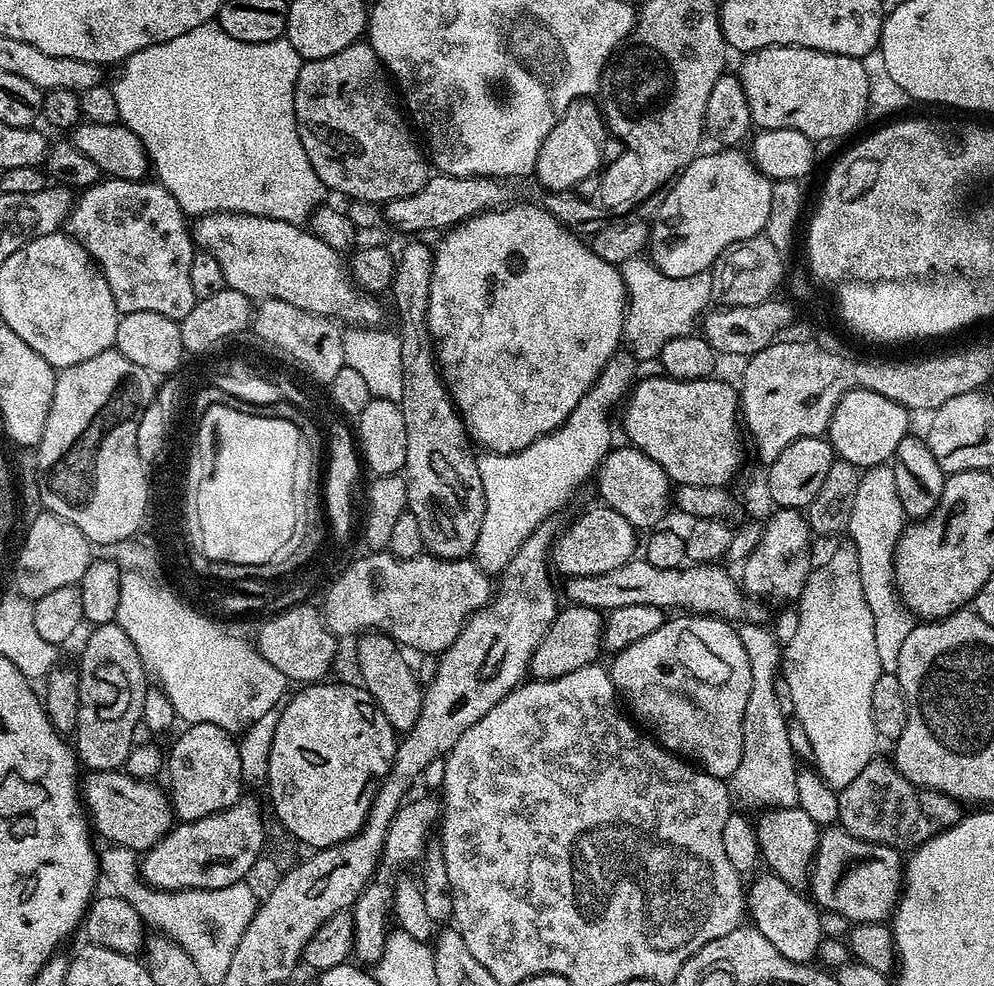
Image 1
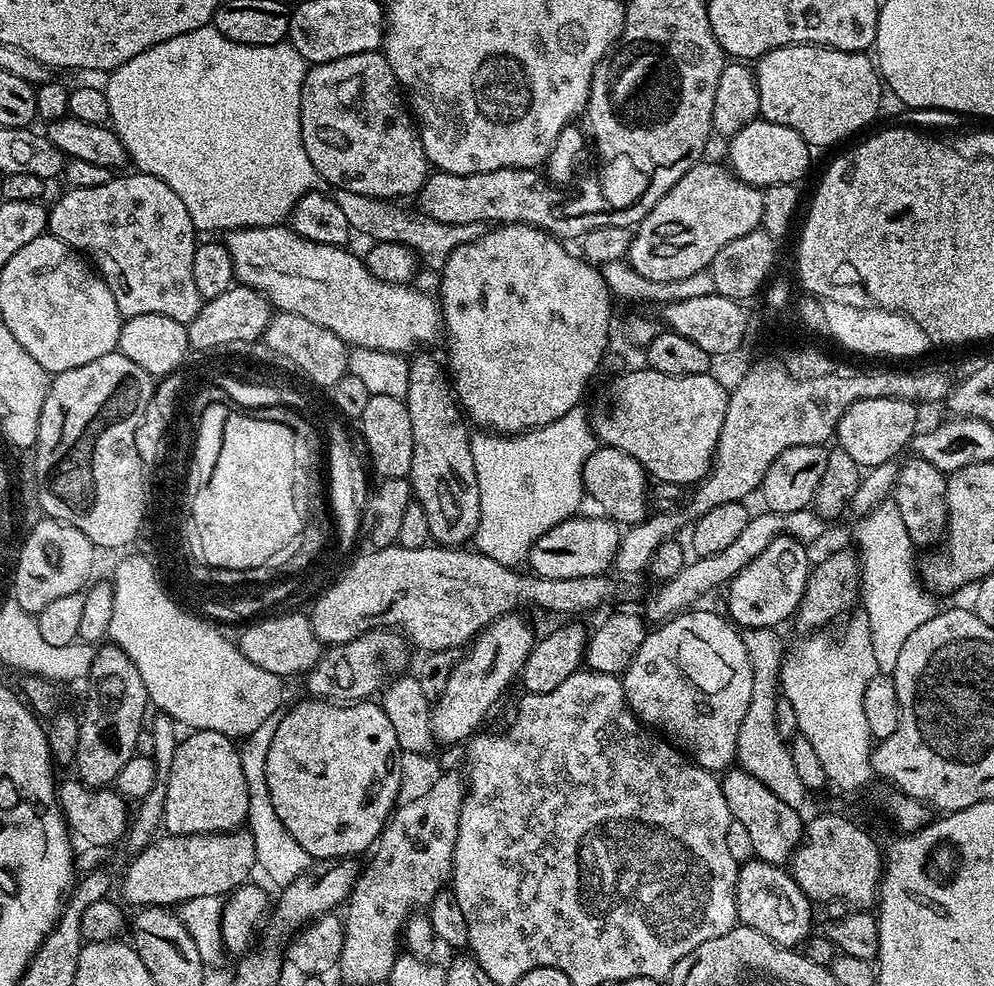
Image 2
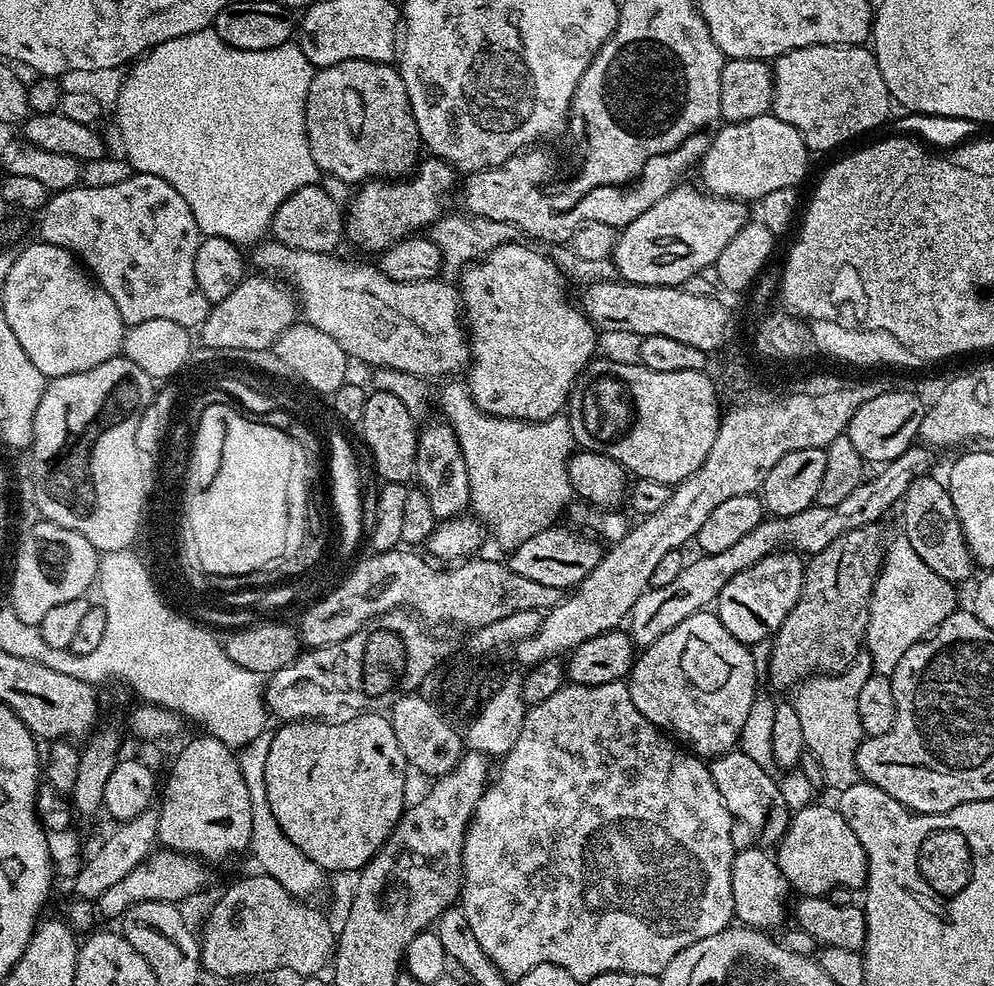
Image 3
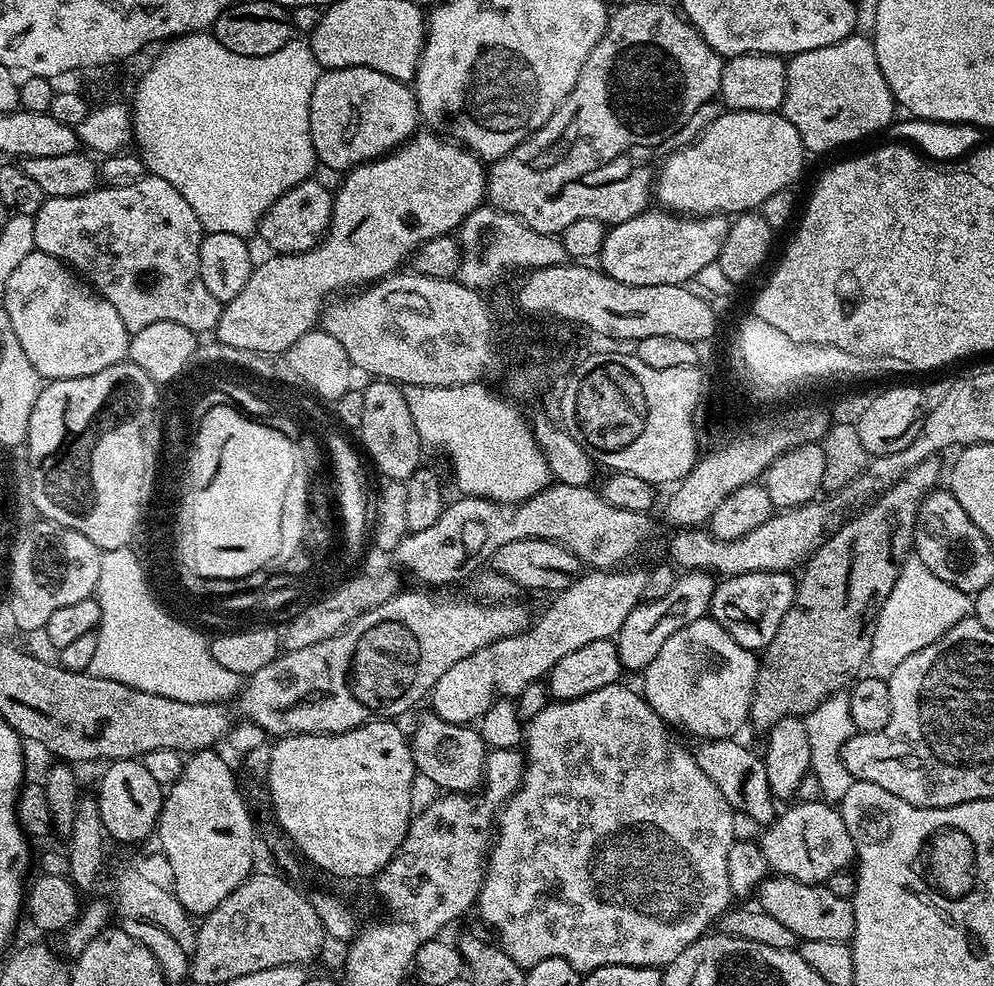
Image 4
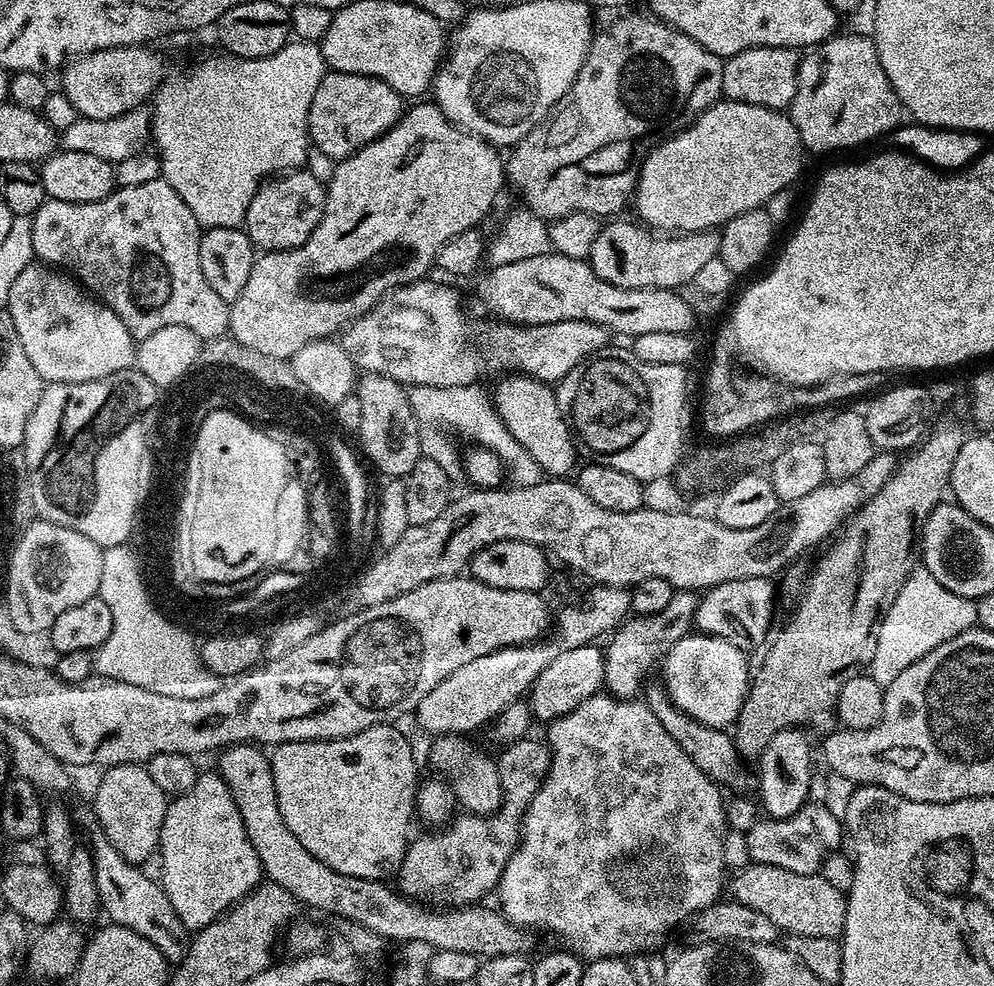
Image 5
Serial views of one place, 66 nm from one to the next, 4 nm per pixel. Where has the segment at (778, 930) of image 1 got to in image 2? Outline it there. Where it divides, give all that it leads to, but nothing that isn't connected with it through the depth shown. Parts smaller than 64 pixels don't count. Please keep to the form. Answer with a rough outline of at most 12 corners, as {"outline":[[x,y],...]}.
{"outline":[[785,867],[737,869],[739,923],[795,949],[813,903]]}

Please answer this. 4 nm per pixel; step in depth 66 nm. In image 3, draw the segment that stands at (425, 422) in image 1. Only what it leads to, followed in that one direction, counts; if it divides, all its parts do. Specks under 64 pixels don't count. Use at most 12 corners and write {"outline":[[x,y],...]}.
{"outline":[[447,419],[419,429],[415,483],[437,521],[470,504],[466,458]]}

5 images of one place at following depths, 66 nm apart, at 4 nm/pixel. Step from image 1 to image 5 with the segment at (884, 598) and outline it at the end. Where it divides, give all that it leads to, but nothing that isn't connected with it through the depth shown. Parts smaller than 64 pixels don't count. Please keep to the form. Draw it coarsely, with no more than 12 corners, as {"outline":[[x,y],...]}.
{"outline":[[913,567],[876,629],[888,685],[976,624],[976,601]]}

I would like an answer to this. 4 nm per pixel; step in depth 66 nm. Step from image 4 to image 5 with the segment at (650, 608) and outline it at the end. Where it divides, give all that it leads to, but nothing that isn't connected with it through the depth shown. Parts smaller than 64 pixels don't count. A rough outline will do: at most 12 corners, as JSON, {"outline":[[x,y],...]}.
{"outline":[[698,596],[624,620],[605,647],[604,685],[633,699],[644,675],[689,635]]}

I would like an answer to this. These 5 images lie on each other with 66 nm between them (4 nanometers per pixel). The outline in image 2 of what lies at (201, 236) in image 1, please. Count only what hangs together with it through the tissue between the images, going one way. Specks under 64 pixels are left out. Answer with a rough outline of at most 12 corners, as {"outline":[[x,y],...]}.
{"outline":[[233,228],[239,283],[349,346],[441,339],[435,295],[347,247]]}

